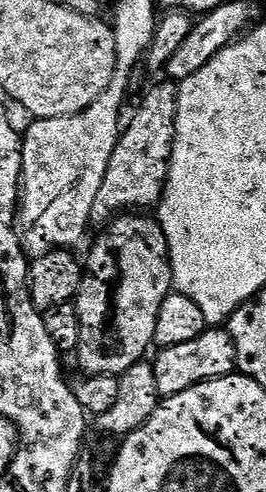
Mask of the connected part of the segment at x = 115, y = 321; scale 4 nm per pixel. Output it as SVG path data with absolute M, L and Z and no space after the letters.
M123 214L120 220L115 221L111 226L111 233L103 236L95 244L95 249L91 252L91 268L89 264L89 274L83 277L83 286L79 289L77 297L77 307L79 309L79 364L84 368L87 376L114 376L116 378L129 370L129 366L140 363L143 356L155 344L157 334L157 322L161 314L161 308L167 296L173 292L173 273L171 270L171 247L167 241L167 233L158 219L150 220L147 214Z

